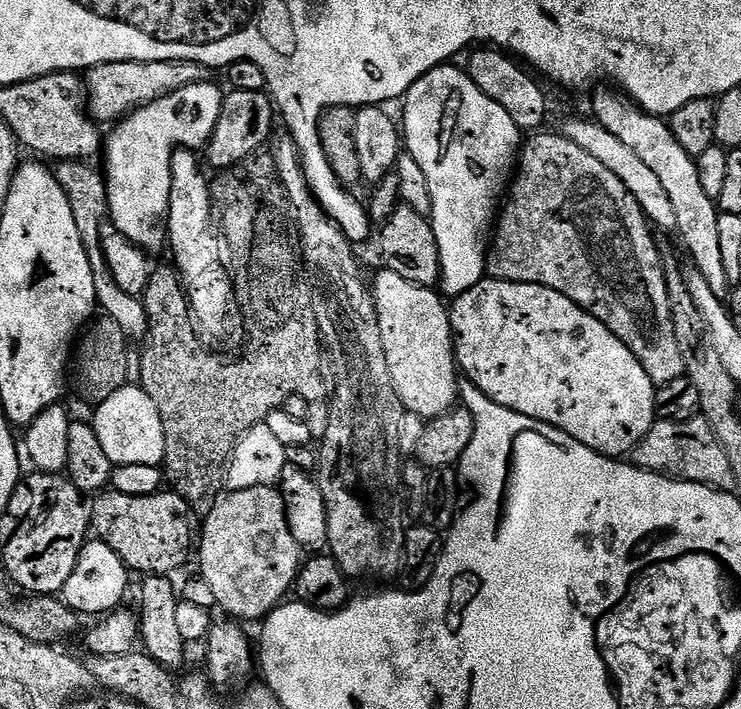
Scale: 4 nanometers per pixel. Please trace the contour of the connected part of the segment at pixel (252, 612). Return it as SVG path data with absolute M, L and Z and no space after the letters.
M254 486L225 491L210 510L210 514L203 517L202 524L204 533L201 531L198 536L198 550L200 546L198 572L213 587L217 605L221 609L224 607L228 611L225 613L237 621L263 621L268 613L280 607L287 597L284 595L287 592L289 595L293 591L302 563L302 549L288 525L284 495L279 487Z

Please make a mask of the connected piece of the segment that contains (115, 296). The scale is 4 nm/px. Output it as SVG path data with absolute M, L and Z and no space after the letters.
M62 160L55 165L56 180L62 186L66 198L70 202L70 210L74 210L74 226L78 226L78 234L84 243L84 249L90 262L90 270L94 274L94 290L101 309L108 311L108 316L132 340L143 341L148 334L148 315L144 309L144 301L139 296L126 294L122 286L114 280L114 274L108 269L102 237L106 232L108 215L108 186L103 175L100 176L91 168L91 163L79 160Z

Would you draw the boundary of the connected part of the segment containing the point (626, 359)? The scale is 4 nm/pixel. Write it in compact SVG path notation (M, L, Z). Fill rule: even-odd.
M485 279L472 287L468 292L463 292L459 298L453 299L450 304L452 318L452 338L458 342L458 368L466 374L469 381L475 381L477 386L484 389L494 404L506 404L515 412L527 412L535 420L554 422L557 428L563 428L566 434L579 438L588 445L590 450L605 454L628 454L635 448L642 438L648 435L654 423L654 385L651 378L644 372L642 362L629 350L620 339L614 335L607 326L598 318L591 316L585 308L580 308L566 294L558 294L546 286L537 284L515 284L505 280Z

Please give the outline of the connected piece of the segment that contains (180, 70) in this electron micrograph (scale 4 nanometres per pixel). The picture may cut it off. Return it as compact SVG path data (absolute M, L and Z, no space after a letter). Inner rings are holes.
M119 60L106 62L86 72L86 107L97 121L119 121L130 112L135 112L143 104L168 96L182 86L202 84L209 79L210 69L205 64L185 60L163 60L162 62L138 62ZM88 76L88 80L87 80Z

